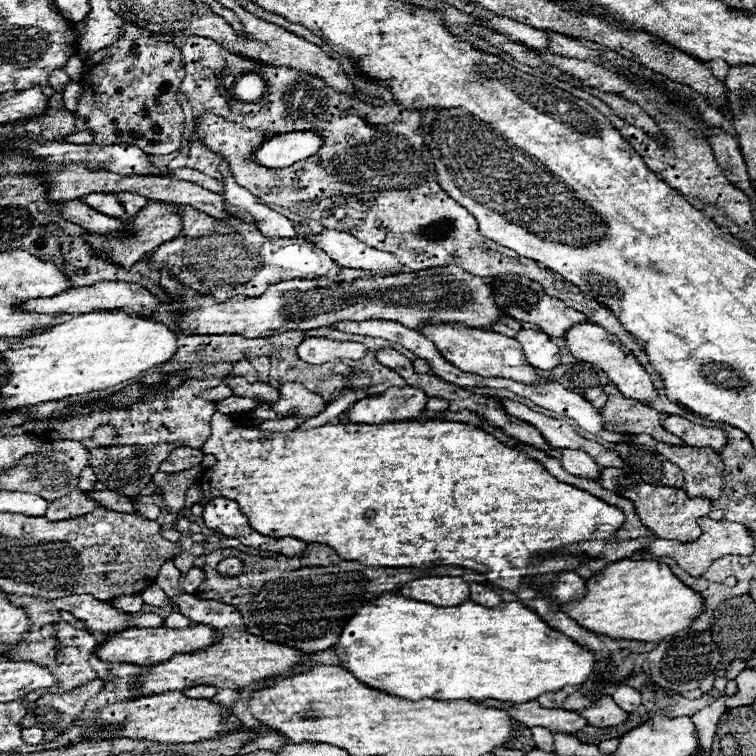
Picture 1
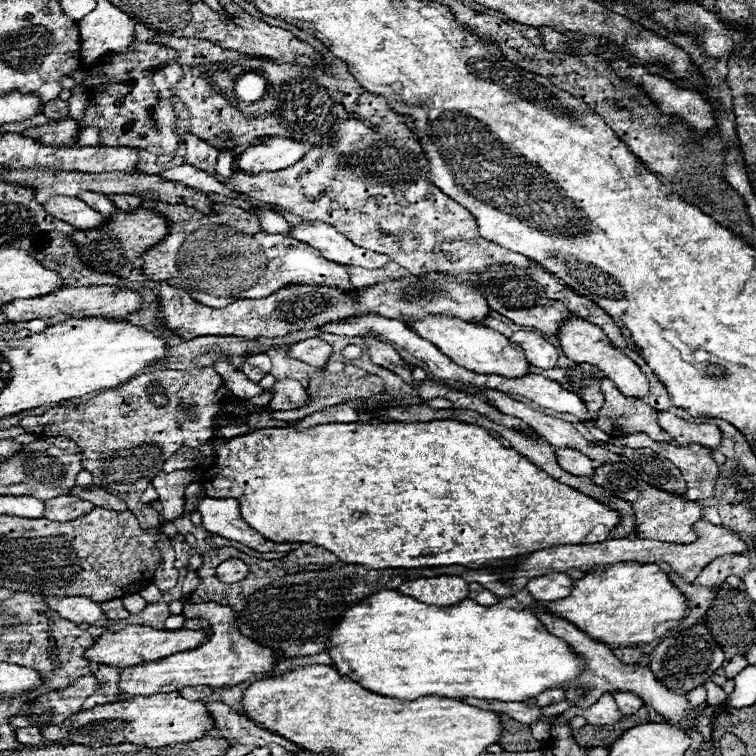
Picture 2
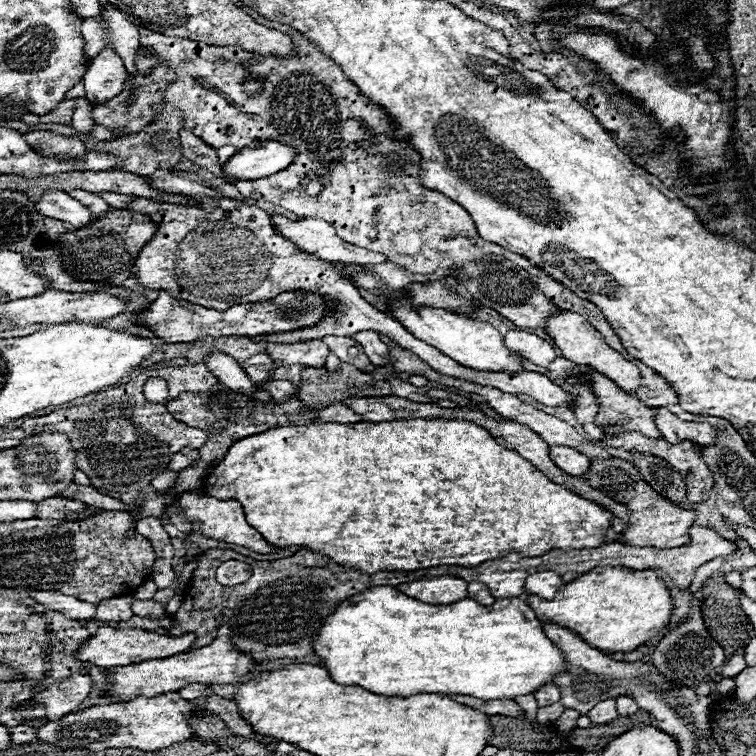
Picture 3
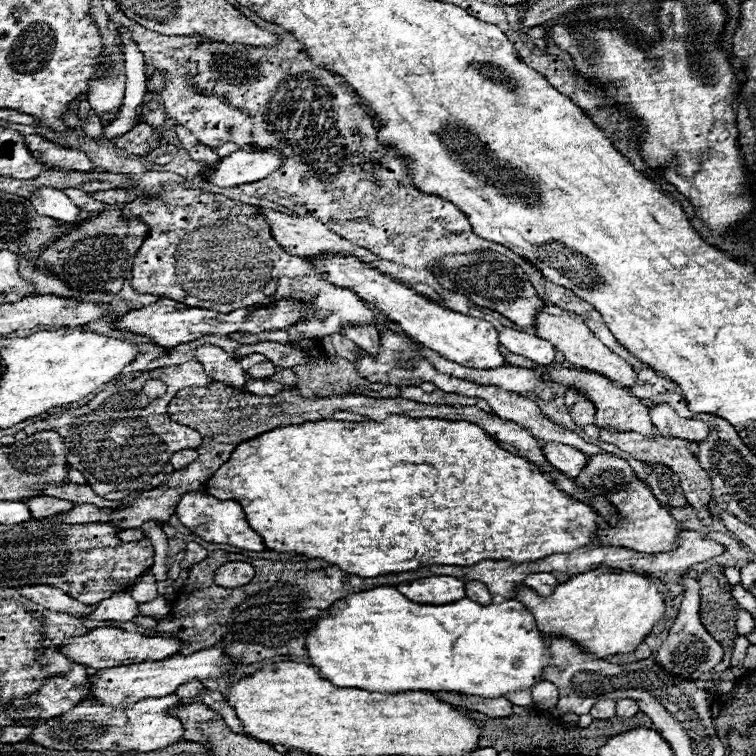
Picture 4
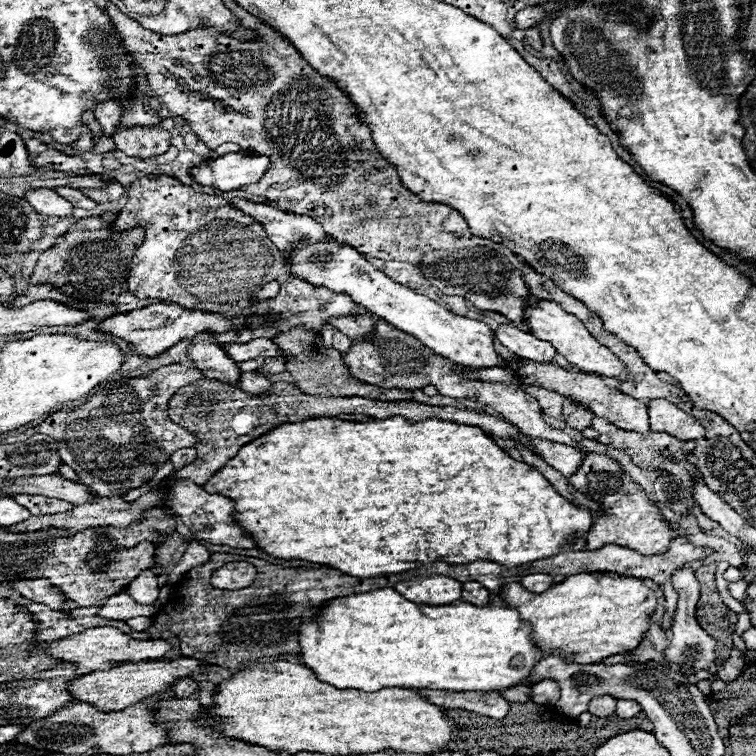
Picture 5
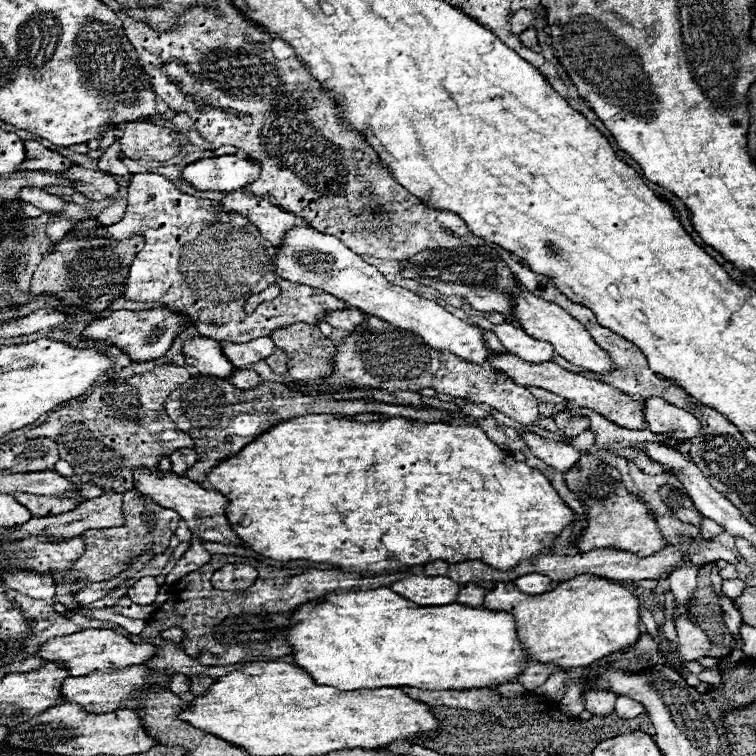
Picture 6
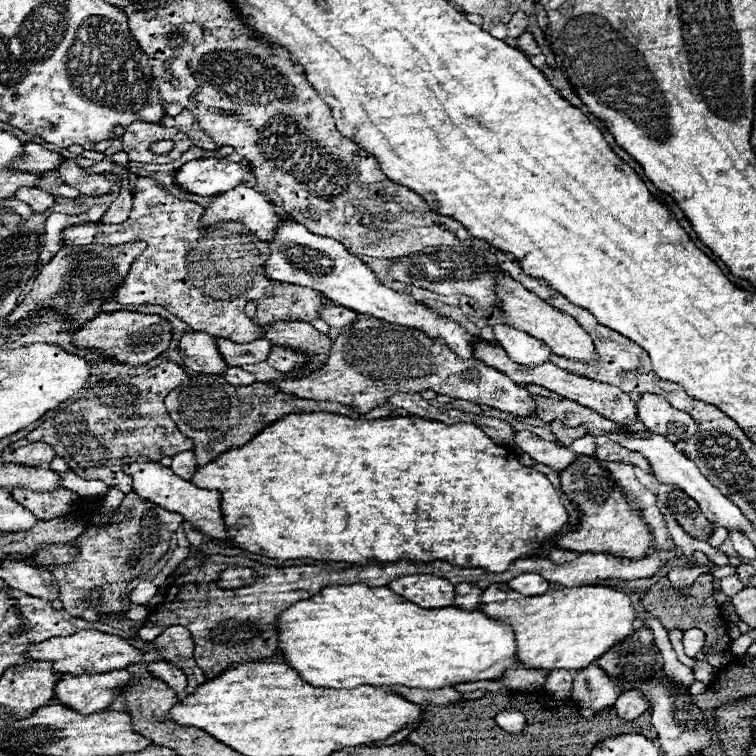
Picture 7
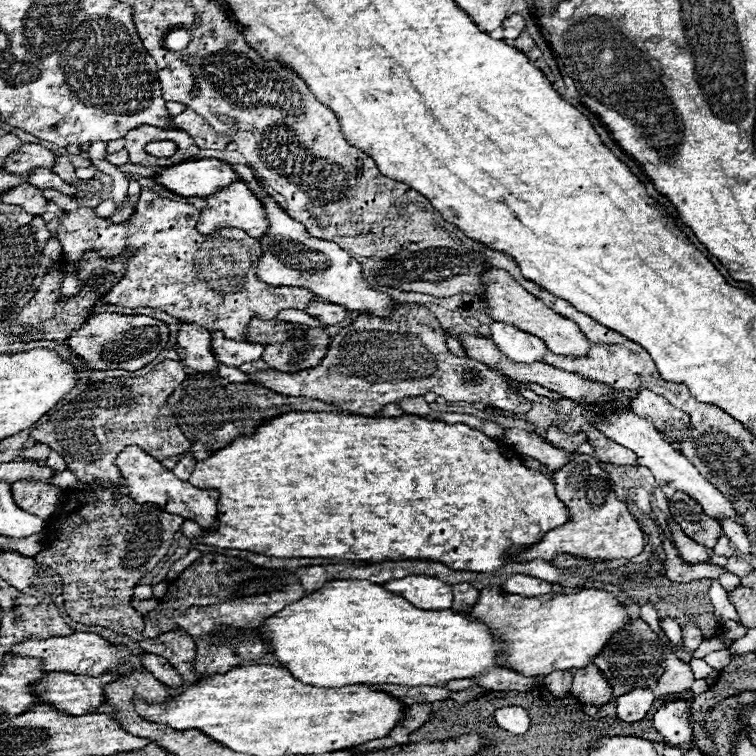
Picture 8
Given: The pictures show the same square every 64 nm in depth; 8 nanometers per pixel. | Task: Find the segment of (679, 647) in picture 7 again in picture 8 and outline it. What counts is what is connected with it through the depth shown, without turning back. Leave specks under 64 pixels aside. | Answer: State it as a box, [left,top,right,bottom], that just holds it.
[660,618,682,647]

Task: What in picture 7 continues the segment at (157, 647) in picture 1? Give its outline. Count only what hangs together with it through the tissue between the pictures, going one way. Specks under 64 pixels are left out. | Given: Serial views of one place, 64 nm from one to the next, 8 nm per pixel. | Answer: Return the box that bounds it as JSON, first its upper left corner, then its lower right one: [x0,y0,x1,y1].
[24,630,144,676]

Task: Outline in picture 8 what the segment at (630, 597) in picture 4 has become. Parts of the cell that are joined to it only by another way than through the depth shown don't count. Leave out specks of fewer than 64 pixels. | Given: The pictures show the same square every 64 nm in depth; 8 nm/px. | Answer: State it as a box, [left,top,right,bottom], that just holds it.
[470,586,630,676]

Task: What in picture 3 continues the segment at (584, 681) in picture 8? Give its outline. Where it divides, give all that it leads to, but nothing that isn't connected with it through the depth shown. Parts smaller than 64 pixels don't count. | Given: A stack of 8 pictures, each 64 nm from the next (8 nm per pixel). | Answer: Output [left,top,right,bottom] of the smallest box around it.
[586,698,618,724]

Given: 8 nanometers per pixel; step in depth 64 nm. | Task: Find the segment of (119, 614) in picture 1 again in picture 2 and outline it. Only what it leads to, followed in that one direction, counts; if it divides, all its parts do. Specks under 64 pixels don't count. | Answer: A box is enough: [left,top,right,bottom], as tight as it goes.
[44,596,112,628]

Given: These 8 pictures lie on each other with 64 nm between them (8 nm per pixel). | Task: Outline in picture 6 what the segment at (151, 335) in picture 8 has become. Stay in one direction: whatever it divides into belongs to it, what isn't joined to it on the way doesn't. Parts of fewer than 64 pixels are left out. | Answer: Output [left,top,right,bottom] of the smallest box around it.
[82,308,194,362]

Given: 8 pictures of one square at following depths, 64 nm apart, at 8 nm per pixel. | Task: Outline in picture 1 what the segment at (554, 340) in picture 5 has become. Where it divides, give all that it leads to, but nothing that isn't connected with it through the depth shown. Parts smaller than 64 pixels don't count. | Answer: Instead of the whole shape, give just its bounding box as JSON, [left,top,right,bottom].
[566,322,658,404]

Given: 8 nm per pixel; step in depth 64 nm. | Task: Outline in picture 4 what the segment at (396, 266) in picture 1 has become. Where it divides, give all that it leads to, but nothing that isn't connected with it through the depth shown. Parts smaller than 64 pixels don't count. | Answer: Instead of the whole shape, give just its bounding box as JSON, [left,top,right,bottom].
[260,208,380,262]

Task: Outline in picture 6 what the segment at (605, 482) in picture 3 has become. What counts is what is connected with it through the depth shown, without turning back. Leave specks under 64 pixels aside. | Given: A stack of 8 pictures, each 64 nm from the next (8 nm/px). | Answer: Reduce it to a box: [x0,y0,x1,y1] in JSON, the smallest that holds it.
[564,454,666,556]

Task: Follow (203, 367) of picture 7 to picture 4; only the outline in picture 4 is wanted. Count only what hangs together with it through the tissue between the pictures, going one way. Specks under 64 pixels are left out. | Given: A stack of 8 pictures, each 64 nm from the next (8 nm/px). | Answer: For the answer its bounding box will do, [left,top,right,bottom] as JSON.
[196,346,246,390]

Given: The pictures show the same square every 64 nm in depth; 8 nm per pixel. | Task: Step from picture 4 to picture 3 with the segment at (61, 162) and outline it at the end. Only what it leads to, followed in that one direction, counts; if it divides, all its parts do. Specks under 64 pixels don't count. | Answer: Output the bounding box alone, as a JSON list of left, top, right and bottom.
[24,130,86,158]

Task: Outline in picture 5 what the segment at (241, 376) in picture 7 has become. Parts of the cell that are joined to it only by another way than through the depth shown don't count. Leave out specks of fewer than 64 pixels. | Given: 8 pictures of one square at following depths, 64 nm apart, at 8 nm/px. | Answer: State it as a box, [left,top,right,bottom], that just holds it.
[238,372,272,394]

